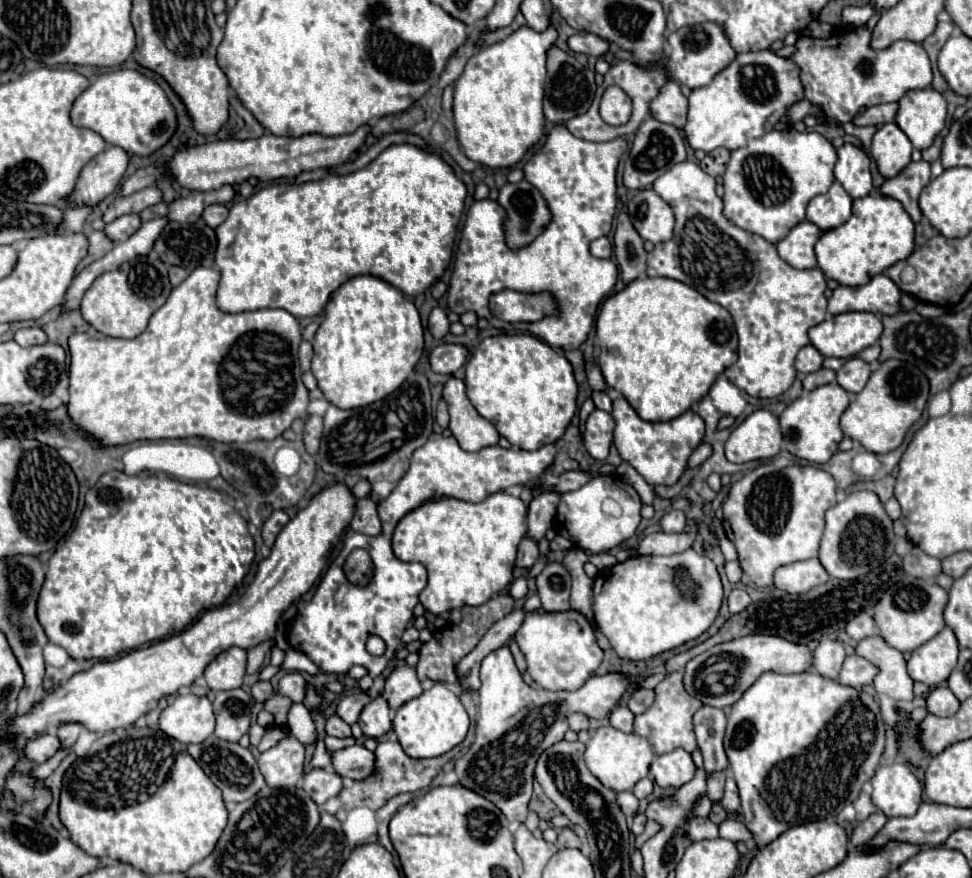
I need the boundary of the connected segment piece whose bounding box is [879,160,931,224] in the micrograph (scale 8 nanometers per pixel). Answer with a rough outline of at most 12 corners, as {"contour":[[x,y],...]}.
{"contour":[[911,162],[879,194],[899,200],[911,220],[921,220],[917,198],[929,184],[931,164]]}

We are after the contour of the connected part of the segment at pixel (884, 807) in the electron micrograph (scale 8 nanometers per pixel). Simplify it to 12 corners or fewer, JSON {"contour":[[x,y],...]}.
{"contour":[[903,762],[871,778],[873,804],[889,818],[913,816],[923,786]]}

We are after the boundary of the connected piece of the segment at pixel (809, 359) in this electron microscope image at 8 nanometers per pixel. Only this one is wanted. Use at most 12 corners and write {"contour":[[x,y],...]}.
{"contour":[[807,344],[795,358],[801,374],[821,368],[823,356]]}

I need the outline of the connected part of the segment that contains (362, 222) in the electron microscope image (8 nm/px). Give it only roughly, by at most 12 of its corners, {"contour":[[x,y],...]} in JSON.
{"contour":[[393,144],[237,200],[217,306],[317,316],[359,274],[409,296],[451,260],[465,184]]}

